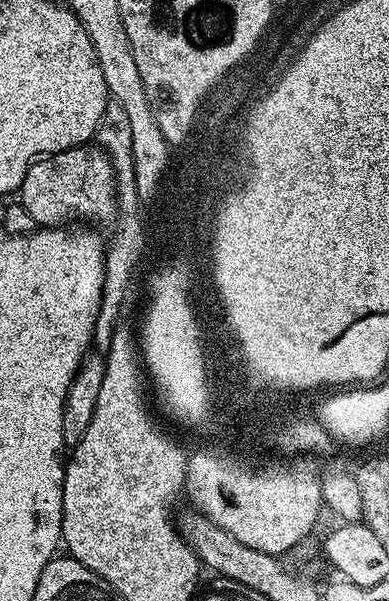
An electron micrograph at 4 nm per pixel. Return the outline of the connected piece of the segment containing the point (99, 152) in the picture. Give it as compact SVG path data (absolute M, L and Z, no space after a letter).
M87 144L85 146L73 146L67 150L61 150L59 154L47 154L44 158L38 158L31 162L26 170L26 175L22 181L22 188L20 191L20 201L24 208L28 208L28 216L32 216L32 220L42 228L58 228L63 224L70 224L73 218L83 218L83 223L94 224L90 222L106 222L109 223L117 212L117 184L114 179L113 165L110 162L109 156L106 154L101 146L97 144Z

